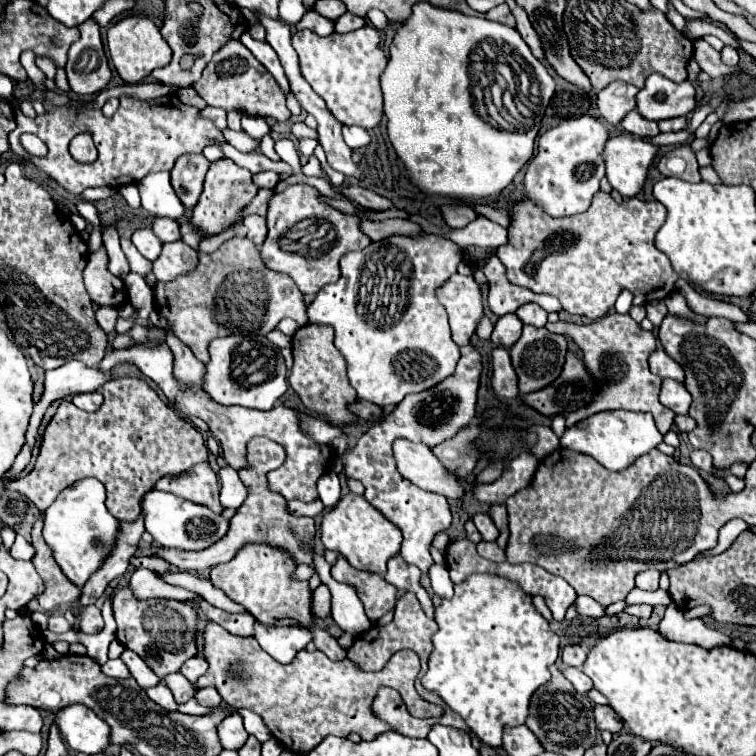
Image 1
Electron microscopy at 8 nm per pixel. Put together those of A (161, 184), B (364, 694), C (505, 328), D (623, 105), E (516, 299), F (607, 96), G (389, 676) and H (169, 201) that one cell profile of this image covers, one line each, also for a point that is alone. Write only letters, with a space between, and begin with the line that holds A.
A H
B G
C
D F
E

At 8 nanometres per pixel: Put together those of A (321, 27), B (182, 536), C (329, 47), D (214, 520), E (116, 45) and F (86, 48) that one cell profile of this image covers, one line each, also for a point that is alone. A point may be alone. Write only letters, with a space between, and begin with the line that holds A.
A
B D
C
E
F

